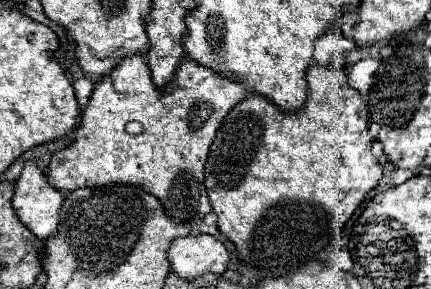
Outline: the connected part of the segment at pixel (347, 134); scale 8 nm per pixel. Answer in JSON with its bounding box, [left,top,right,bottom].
[205,64,383,270]

